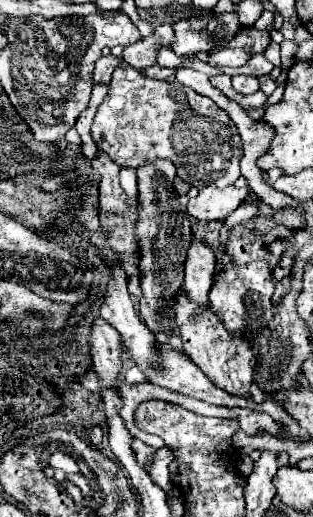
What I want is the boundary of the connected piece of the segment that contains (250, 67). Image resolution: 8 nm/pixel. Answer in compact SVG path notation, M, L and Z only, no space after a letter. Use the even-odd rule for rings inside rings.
M256 54L243 67L240 68L216 67L216 68L222 70L225 74L229 75L230 77L237 74L259 77L264 74L269 74L273 70L274 66L264 57L264 54Z

